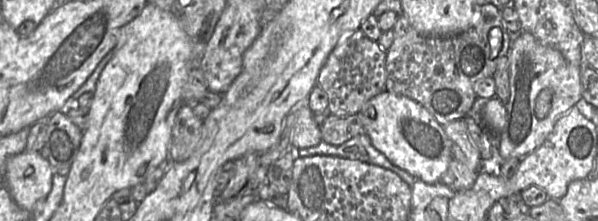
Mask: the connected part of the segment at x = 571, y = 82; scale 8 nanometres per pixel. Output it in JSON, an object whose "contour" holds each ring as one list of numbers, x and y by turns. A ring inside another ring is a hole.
{"contour":[[531,33,514,35,509,58,510,97,505,103,507,125,498,136,498,153,503,161,523,159,538,148,552,132,556,122,582,99,582,69,570,64,557,49,540,43],[543,89,550,89,553,98,548,115,540,120,535,115,535,103]]}

